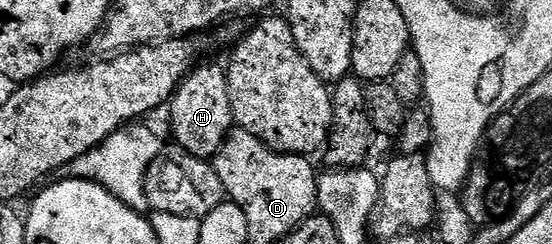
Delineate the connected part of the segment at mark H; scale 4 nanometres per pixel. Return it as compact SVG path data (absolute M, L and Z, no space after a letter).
M197 65L196 69L176 87L170 99L172 106L172 134L175 145L182 147L196 158L215 159L234 128L228 72L223 65Z

